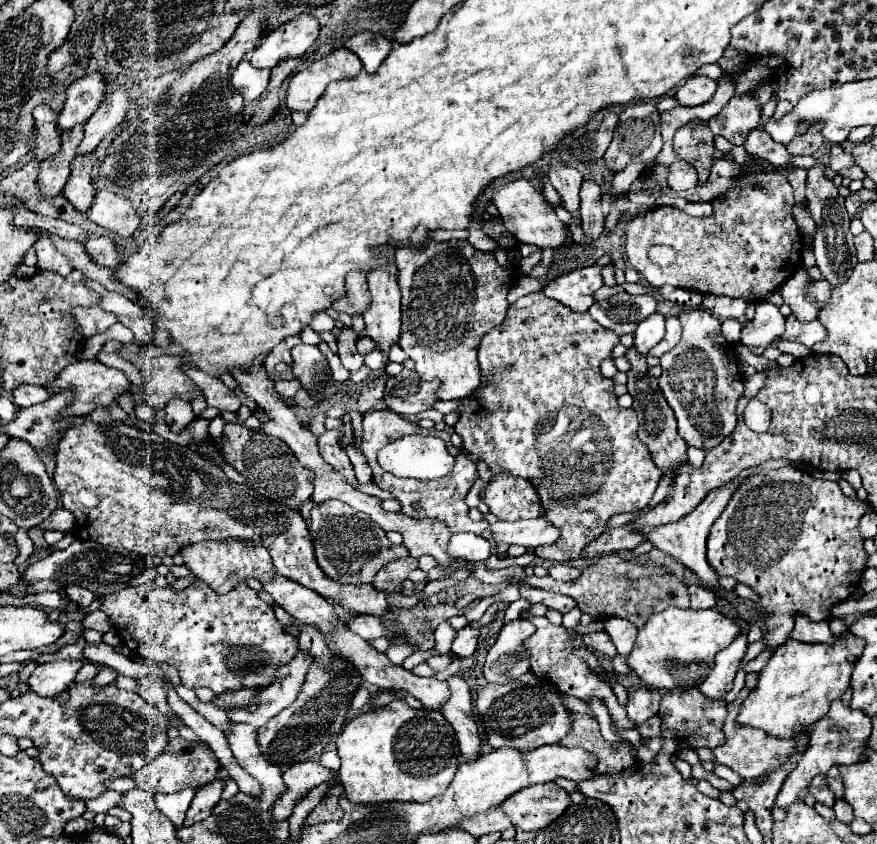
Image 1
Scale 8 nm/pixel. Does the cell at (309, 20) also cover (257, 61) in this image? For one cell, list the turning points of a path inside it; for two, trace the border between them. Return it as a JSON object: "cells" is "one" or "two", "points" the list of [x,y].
{"cells":"one","points":[[299,36]]}

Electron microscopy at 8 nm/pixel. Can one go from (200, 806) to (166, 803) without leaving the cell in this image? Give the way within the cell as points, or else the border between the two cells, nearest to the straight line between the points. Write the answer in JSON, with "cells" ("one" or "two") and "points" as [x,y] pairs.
{"cells":"two","points":[[189,809],[191,801],[194,799],[196,790]]}

